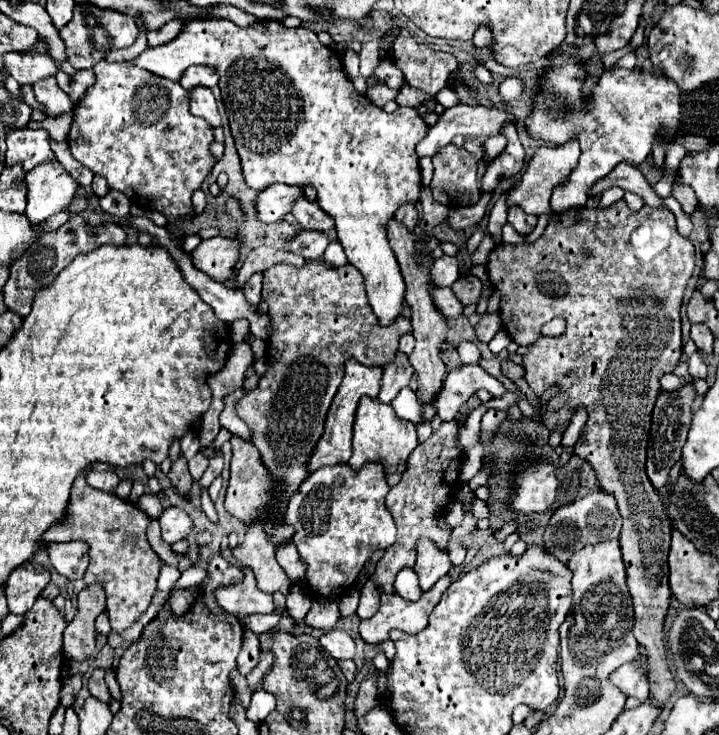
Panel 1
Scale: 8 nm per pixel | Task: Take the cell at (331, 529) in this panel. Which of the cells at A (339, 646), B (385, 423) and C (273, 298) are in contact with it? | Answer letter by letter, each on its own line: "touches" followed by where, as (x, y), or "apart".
A: apart
B: touches (367, 463)
C: touches (295, 493)

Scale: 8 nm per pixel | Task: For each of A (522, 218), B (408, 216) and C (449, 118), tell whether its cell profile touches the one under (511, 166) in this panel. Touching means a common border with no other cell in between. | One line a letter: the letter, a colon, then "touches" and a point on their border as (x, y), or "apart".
A: apart
B: apart
C: touches (504, 127)

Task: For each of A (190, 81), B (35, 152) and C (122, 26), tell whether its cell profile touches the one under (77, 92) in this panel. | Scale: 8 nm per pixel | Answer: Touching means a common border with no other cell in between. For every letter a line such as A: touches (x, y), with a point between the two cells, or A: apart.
A: apart
B: apart
C: touches (85, 69)

